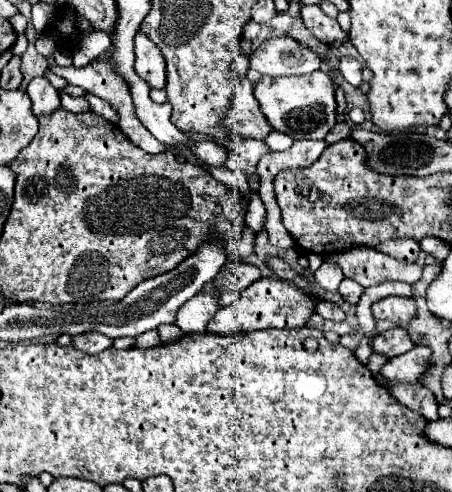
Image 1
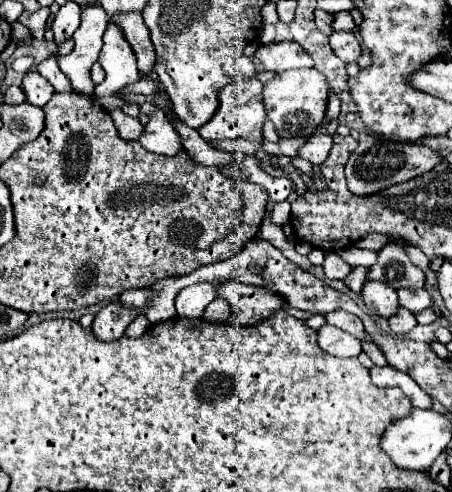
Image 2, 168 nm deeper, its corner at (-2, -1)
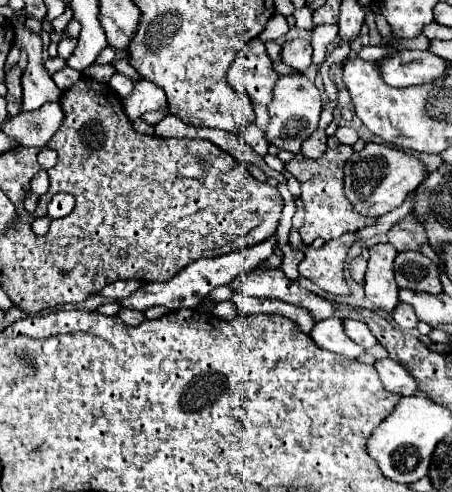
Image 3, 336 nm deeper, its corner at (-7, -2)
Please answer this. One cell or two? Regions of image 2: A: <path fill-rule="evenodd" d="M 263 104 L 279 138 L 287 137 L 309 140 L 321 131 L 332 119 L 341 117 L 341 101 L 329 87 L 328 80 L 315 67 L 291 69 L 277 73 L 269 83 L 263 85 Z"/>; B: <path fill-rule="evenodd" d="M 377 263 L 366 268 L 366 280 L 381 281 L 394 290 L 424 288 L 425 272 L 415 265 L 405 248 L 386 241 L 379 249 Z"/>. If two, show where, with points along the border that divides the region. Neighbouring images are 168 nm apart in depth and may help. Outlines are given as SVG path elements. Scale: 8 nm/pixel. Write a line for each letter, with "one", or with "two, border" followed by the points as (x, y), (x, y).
A: two, border (330, 88), (327, 93), (327, 105), (322, 120), (324, 124)
B: one

